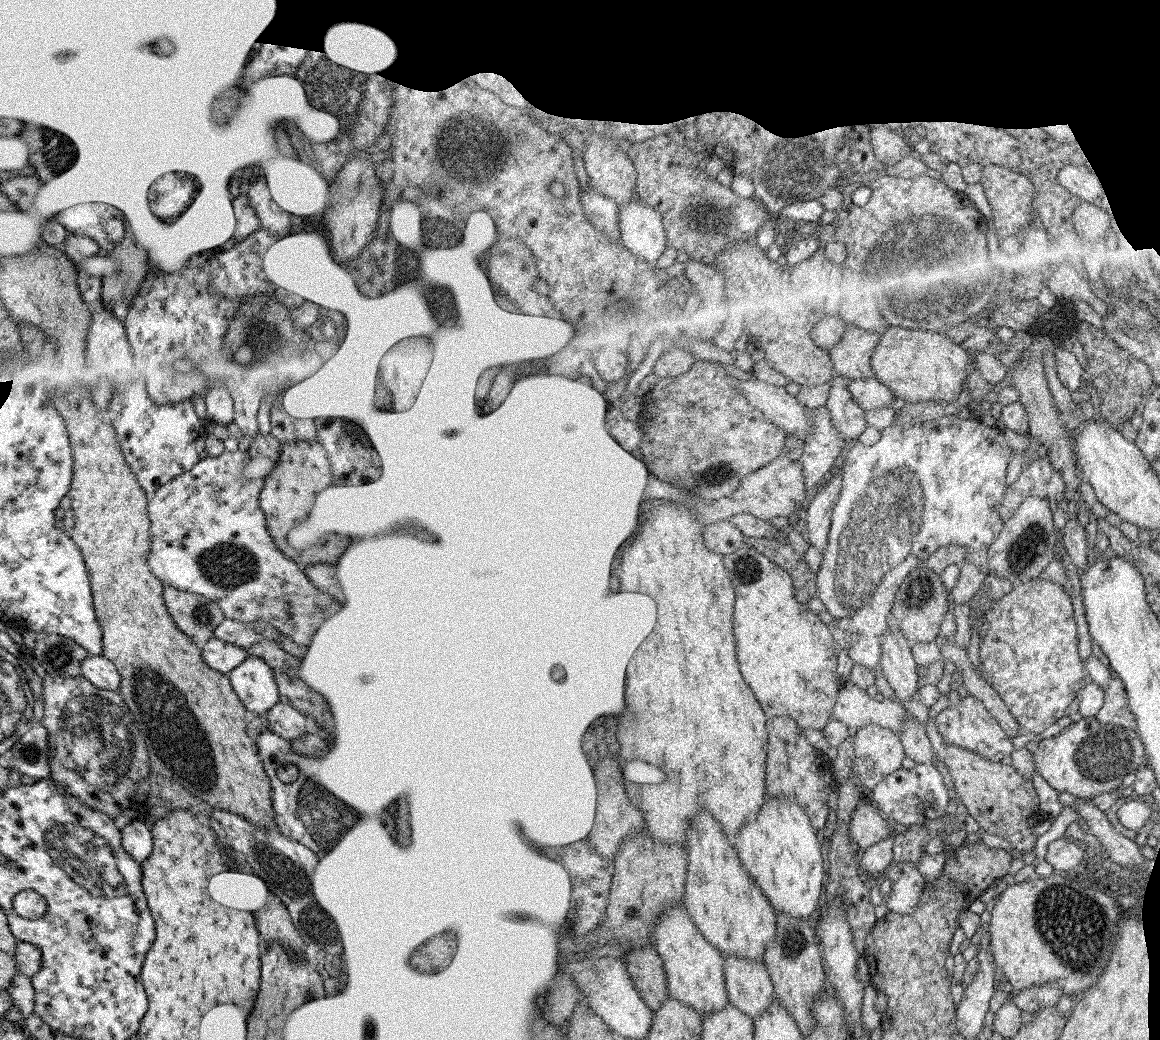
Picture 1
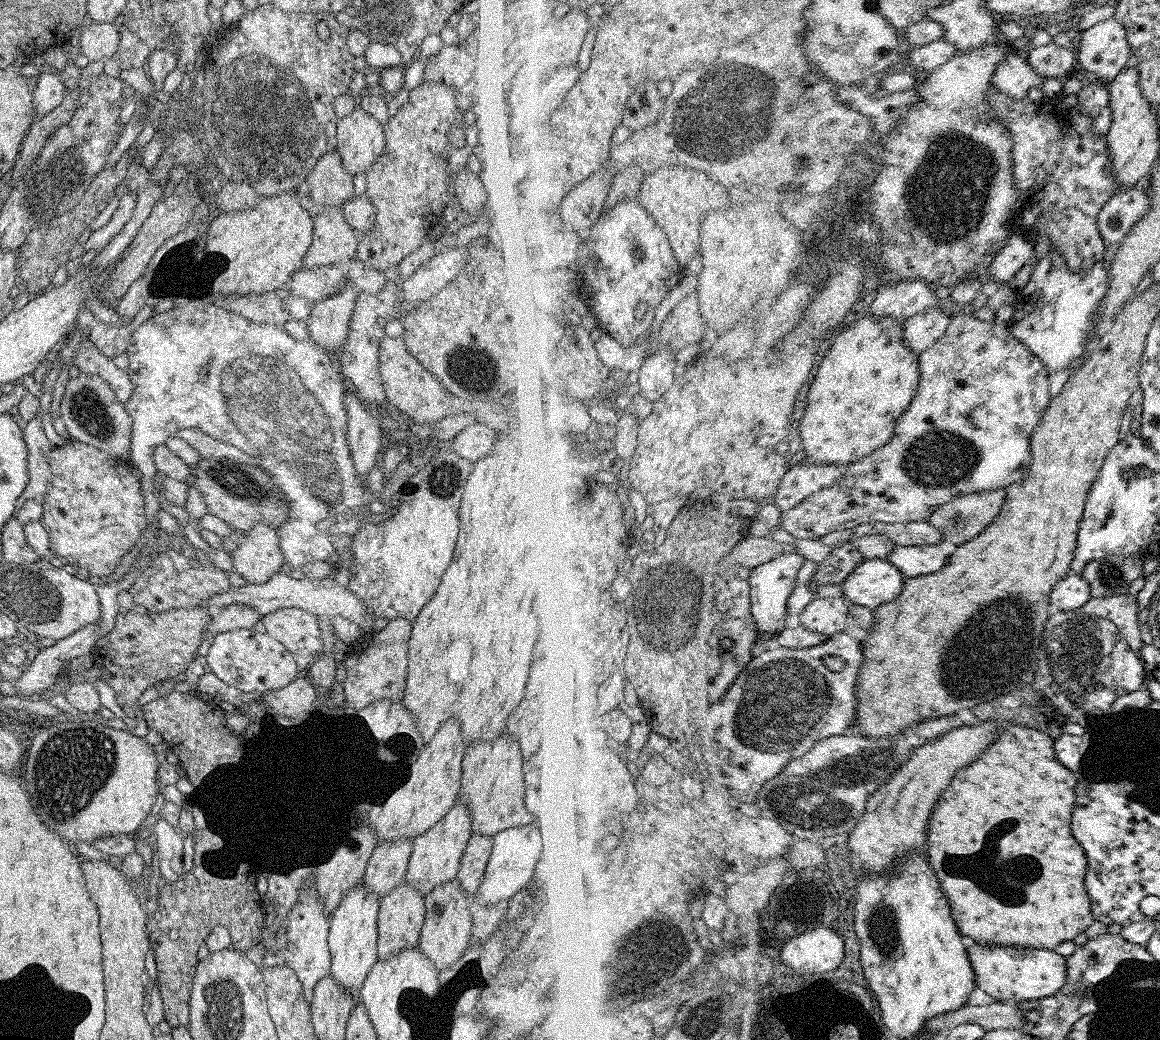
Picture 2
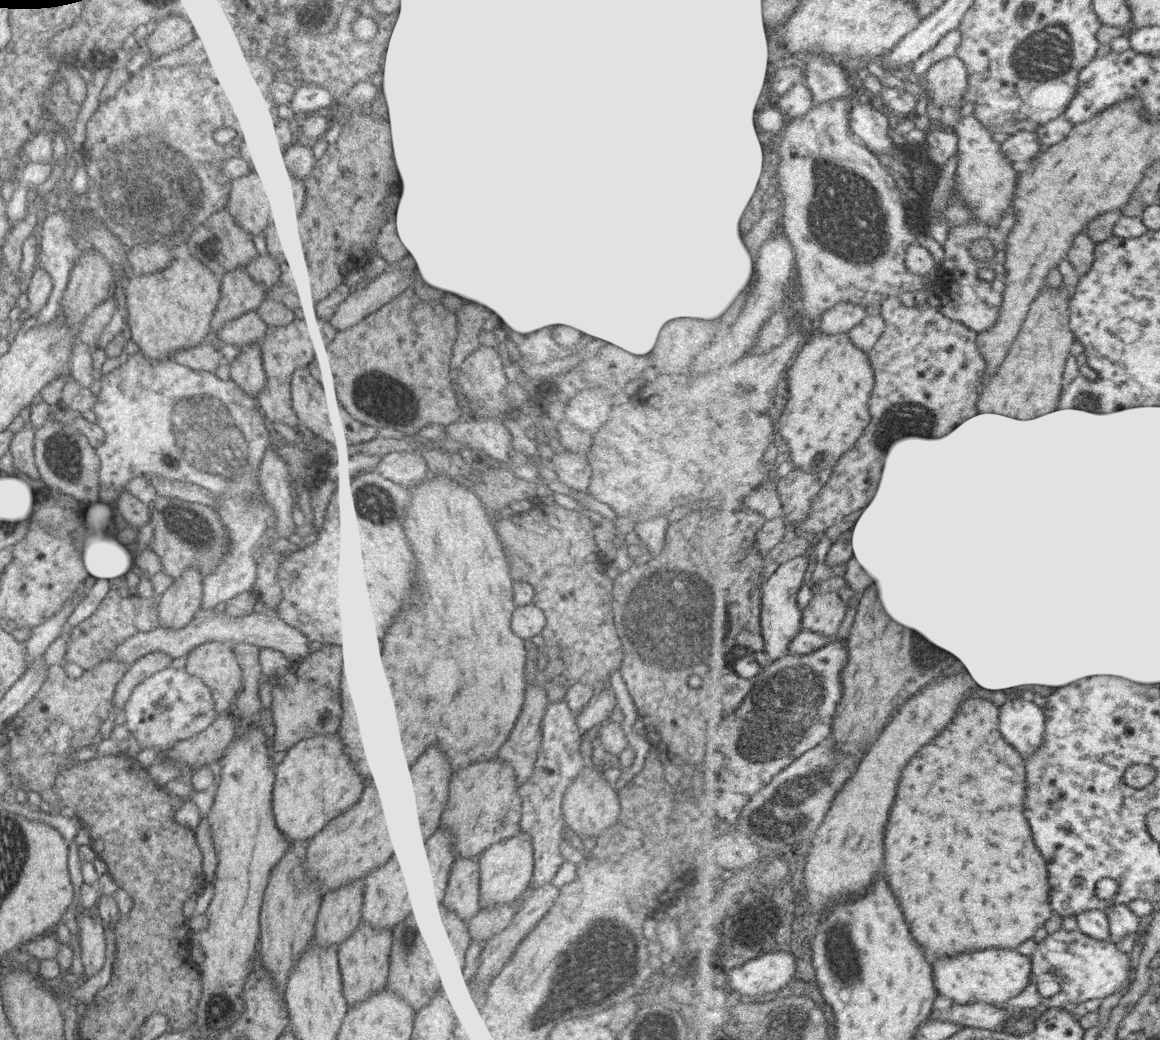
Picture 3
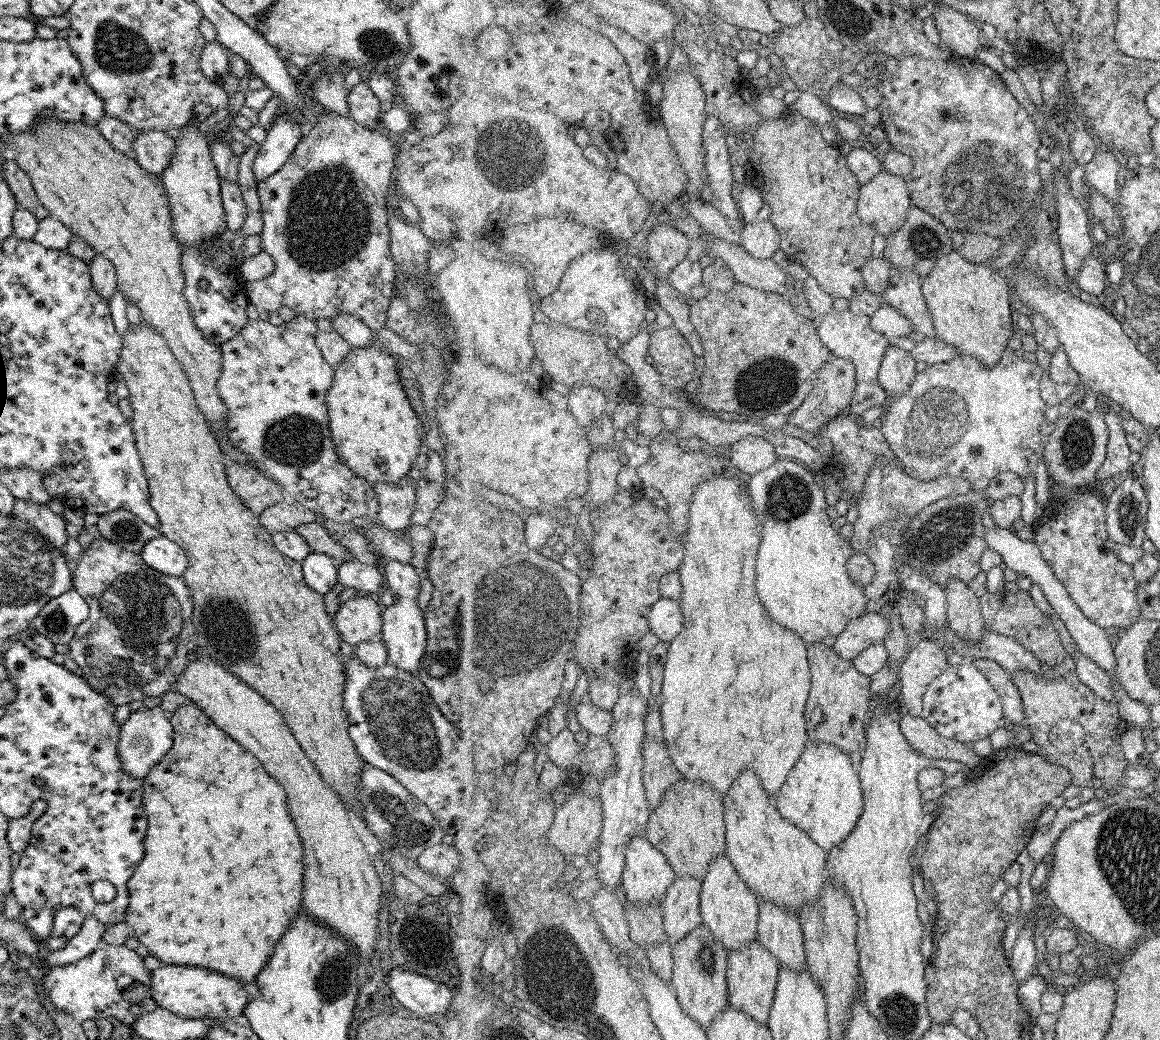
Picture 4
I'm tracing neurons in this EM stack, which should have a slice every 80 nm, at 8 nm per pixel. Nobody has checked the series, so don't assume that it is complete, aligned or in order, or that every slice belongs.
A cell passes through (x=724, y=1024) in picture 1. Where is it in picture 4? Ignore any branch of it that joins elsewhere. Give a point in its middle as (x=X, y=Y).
(x=754, y=973)

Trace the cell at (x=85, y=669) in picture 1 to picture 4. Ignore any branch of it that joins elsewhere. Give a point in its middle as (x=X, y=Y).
(x=161, y=555)

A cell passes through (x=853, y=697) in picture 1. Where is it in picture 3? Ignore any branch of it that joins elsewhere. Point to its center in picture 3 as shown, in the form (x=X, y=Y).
(x=264, y=631)

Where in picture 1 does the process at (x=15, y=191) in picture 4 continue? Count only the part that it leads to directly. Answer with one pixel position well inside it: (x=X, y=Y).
(x=191, y=724)

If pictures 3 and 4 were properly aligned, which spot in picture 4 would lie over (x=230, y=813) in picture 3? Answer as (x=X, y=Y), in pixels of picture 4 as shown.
(x=896, y=810)

